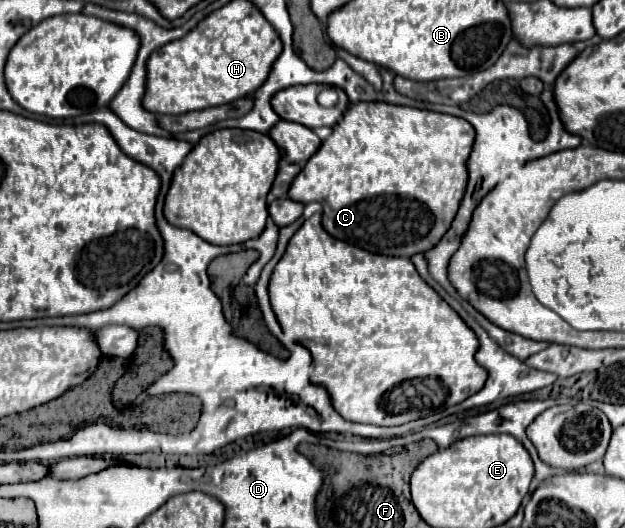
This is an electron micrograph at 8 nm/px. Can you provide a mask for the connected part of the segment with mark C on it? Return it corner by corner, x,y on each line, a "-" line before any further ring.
361,101
361,103
349,105
349,109
339,119
339,123
333,127
333,133
323,141
323,145
315,151
315,155
309,157
309,161
303,165
299,175
293,179
287,195
289,195
289,199
303,203
303,205
313,203
313,201
321,203
321,207
323,207
323,229
331,237
345,241
349,245
355,245
355,247
359,245
361,249
371,251
371,253
391,255
391,257
411,257
415,253
423,253
423,251
429,251
431,247
435,247
435,243
447,233
447,227
451,227
451,221
459,209
459,199
463,197
463,187
467,185
467,157
471,153
473,141
475,141
475,131
465,119
443,115
443,113
433,113
433,111
425,111
425,109
415,109
415,107

